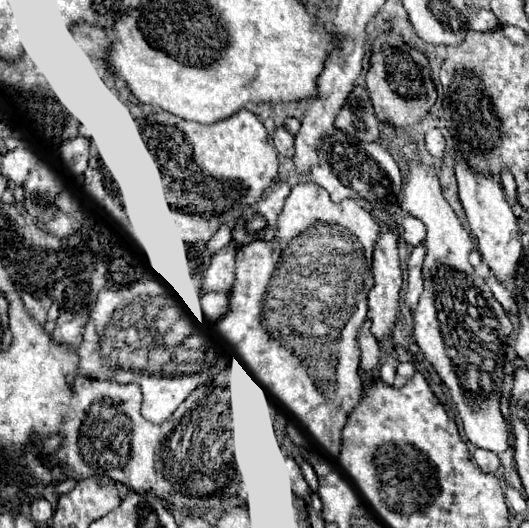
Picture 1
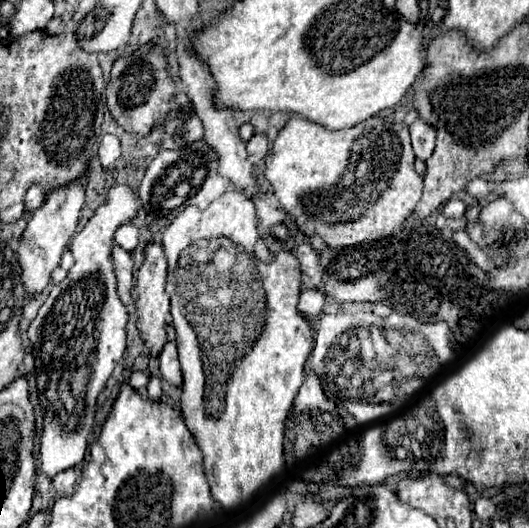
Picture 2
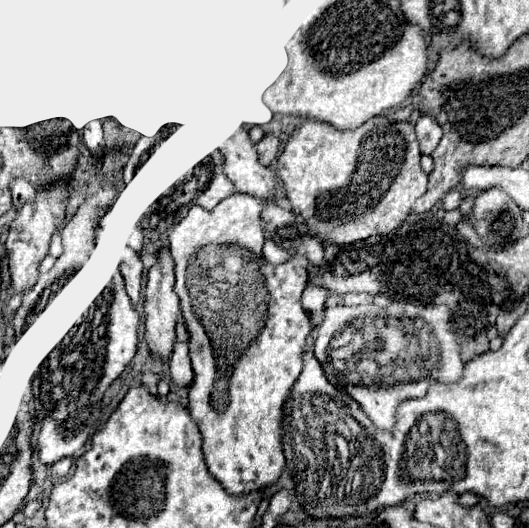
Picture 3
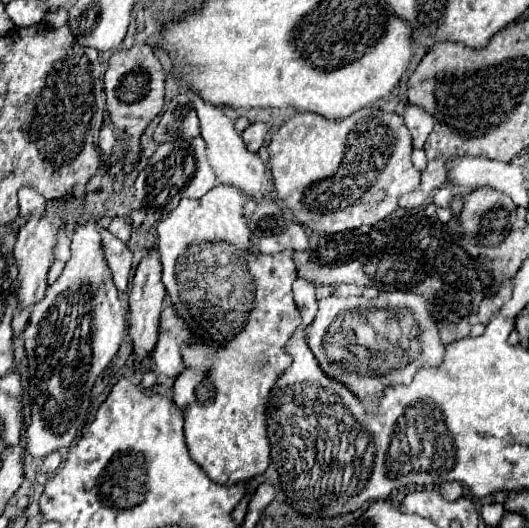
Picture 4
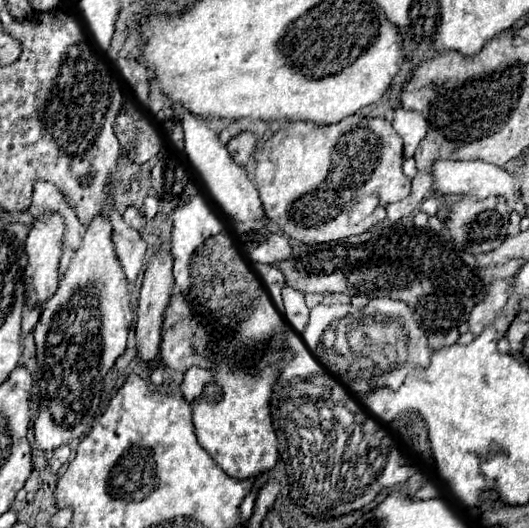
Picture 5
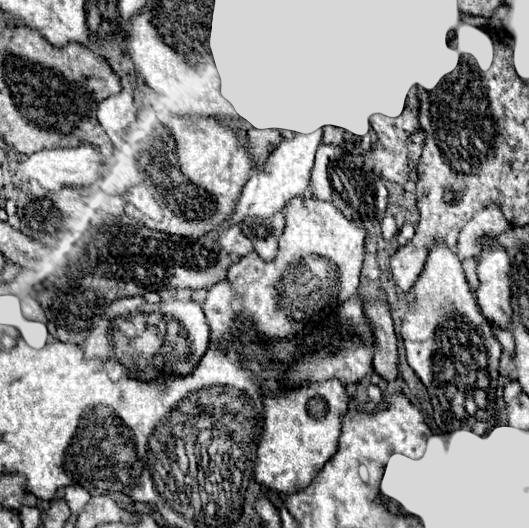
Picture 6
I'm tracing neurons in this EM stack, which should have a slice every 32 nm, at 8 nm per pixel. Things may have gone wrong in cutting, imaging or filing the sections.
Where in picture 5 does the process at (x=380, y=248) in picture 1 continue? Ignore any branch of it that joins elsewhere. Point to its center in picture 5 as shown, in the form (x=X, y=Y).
(x=155, y=291)

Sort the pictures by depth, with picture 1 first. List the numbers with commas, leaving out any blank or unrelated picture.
1, 2, 3, 4, 5, 6

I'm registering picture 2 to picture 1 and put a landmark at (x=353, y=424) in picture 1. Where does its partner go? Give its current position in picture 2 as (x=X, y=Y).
(x=191, y=445)

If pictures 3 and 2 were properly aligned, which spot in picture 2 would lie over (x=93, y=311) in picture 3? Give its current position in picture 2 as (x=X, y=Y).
(x=84, y=308)

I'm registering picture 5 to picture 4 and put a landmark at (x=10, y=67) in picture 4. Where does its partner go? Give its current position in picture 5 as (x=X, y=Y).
(x=26, y=55)

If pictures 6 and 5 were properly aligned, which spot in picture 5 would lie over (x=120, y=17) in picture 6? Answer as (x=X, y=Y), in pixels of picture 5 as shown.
(x=406, y=28)

